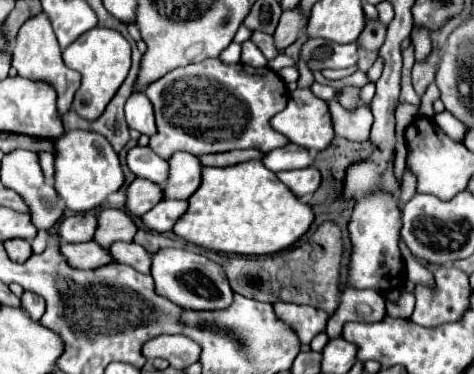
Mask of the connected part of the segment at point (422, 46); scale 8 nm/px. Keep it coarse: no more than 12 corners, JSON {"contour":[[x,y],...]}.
{"contour":[[415,26],[411,40],[415,60],[431,52],[429,30]]}

